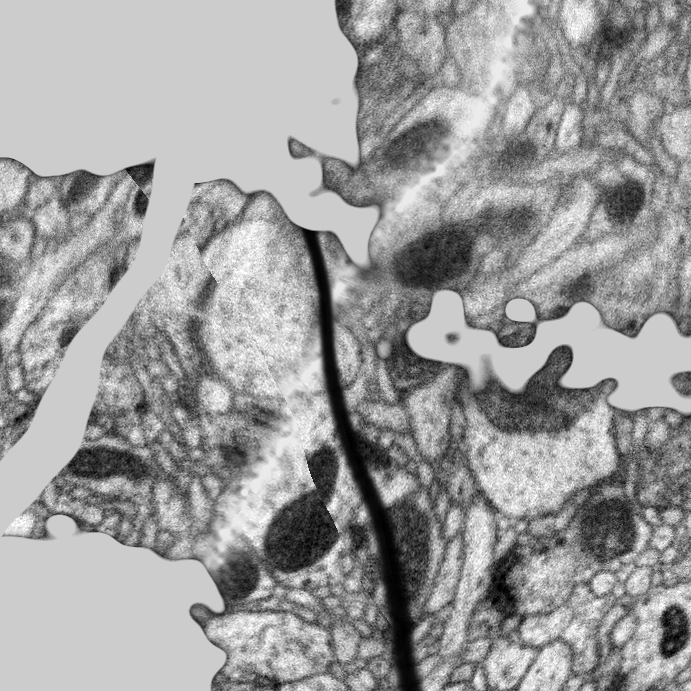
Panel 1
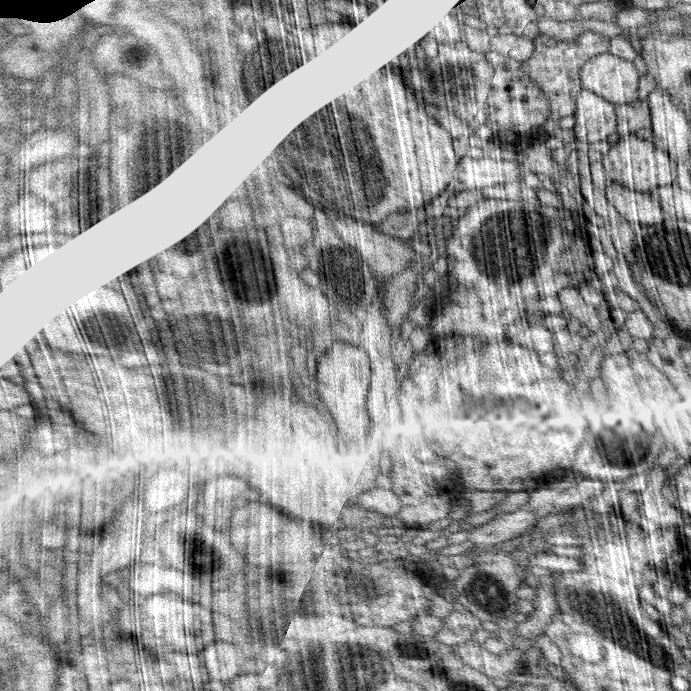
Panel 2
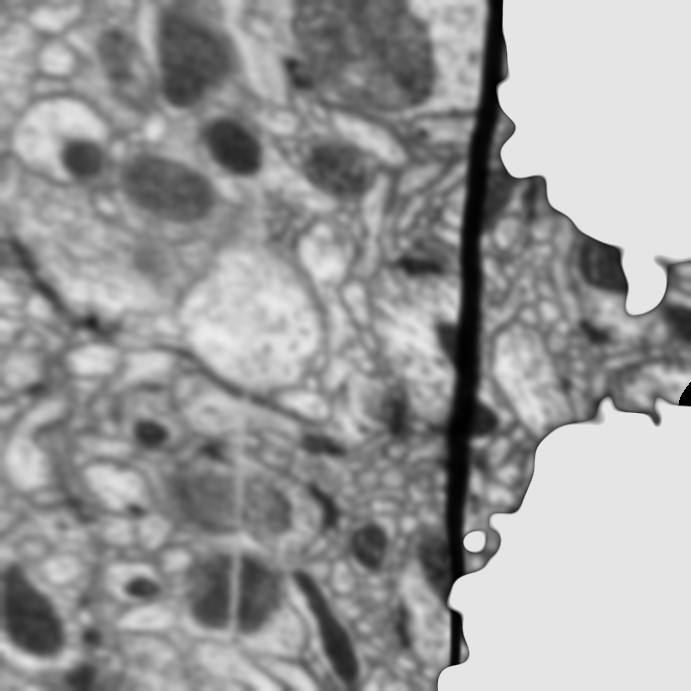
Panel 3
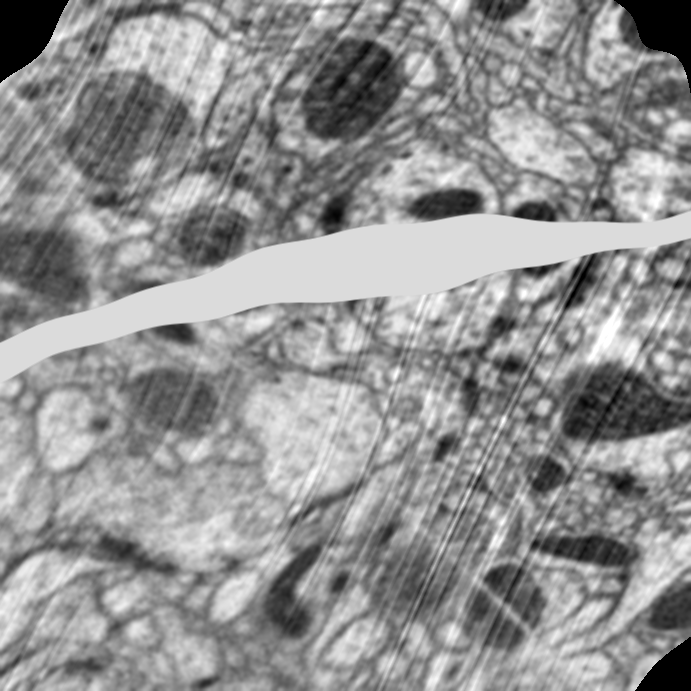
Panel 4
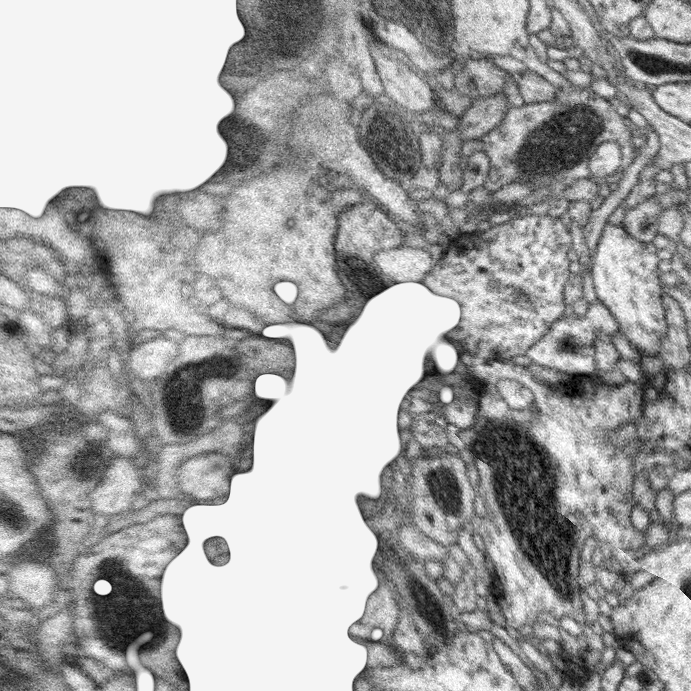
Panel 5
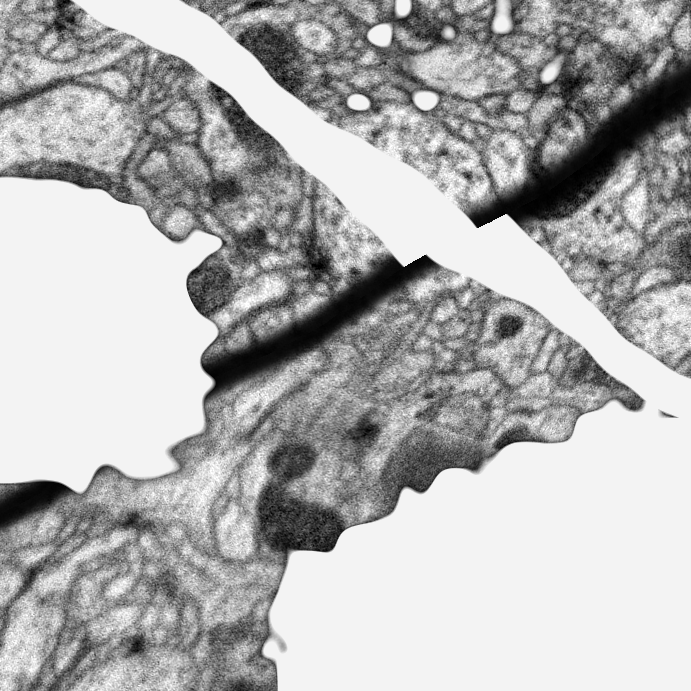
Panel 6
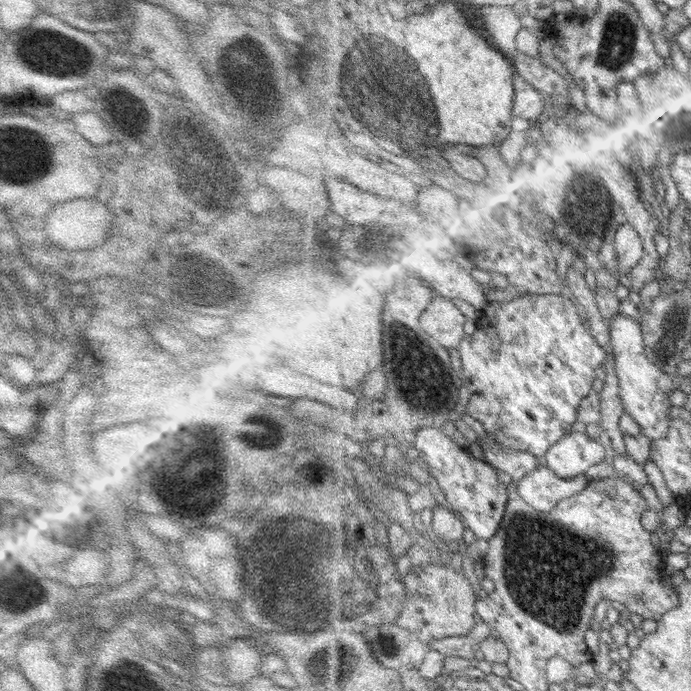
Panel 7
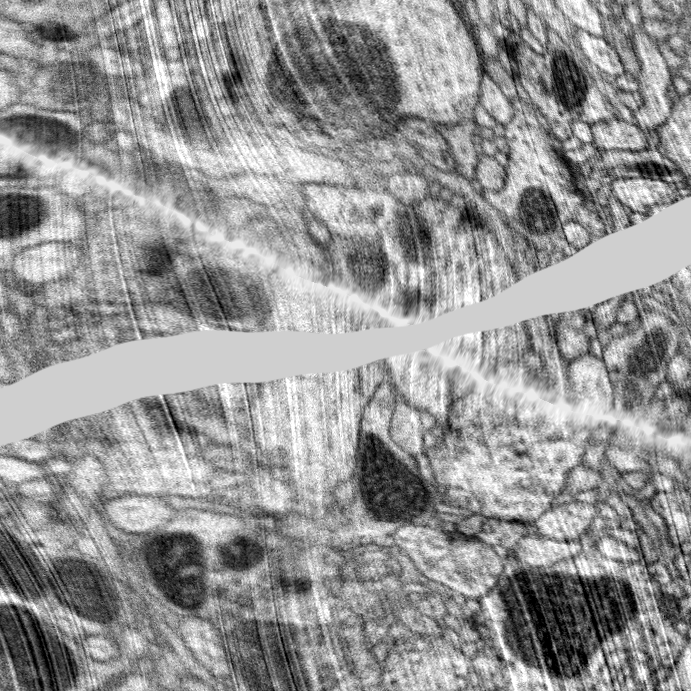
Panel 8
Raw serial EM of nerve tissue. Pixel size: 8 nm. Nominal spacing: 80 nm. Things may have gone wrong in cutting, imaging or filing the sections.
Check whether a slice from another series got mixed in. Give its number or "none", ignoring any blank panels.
none

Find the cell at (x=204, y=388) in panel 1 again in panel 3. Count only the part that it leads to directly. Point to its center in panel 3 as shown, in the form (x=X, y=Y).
(x=312, y=406)

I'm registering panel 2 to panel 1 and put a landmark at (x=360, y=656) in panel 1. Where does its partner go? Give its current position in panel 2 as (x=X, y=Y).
(x=612, y=334)

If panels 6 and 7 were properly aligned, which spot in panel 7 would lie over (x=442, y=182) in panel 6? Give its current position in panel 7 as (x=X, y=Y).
(x=536, y=391)

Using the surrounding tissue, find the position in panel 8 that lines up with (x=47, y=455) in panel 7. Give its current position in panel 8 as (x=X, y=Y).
(x=68, y=514)

